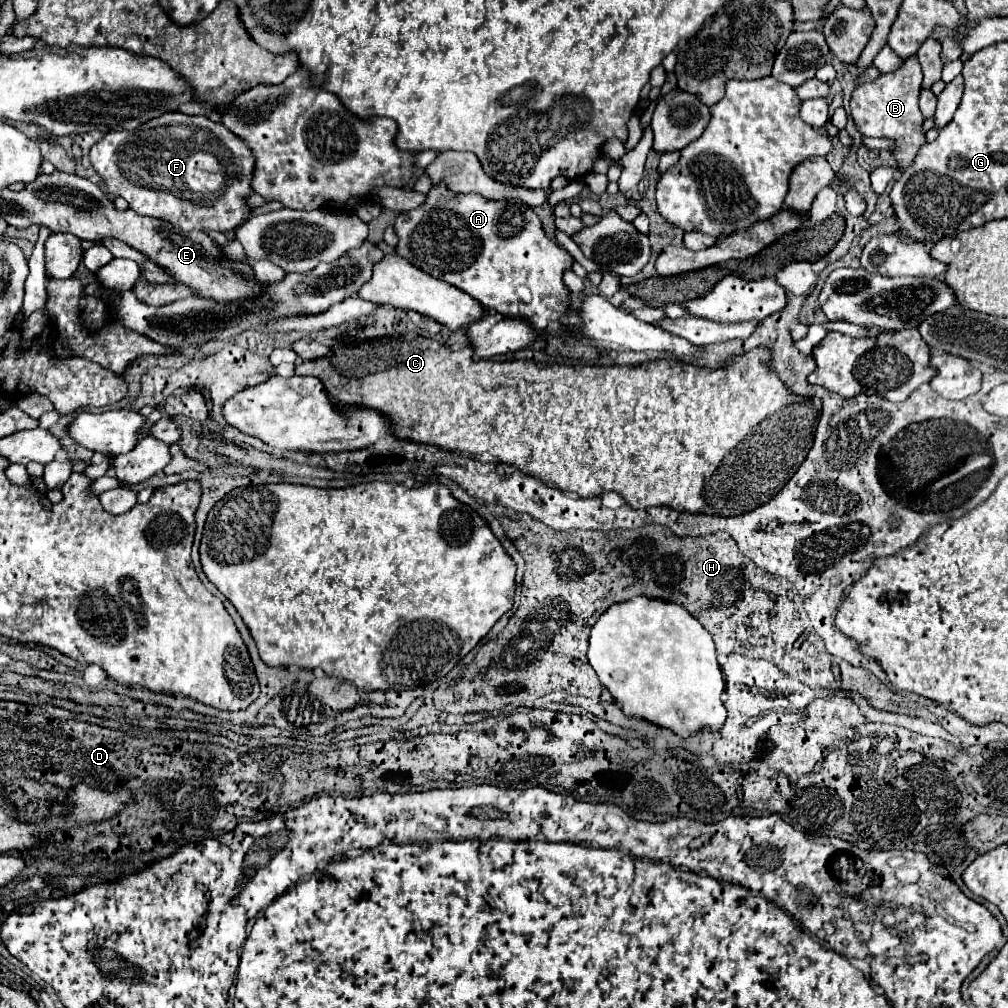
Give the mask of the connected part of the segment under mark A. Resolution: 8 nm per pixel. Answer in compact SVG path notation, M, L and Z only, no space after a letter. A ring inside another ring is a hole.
M437 183L427 193L423 205L397 217L395 233L399 235L397 255L409 259L425 273L469 293L485 309L507 317L527 317L539 331L545 331L551 321L567 313L569 291L563 283L563 271L571 267L573 257L545 235L539 217L523 201L491 201L473 193L453 193L445 183Z

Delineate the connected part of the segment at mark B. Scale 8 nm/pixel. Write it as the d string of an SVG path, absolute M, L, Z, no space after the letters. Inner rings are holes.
M913 55L909 57L899 69L881 75L877 83L869 83L865 87L857 87L851 97L851 117L865 137L885 137L895 141L893 155L897 167L903 171L913 161L917 151L925 145L925 131L923 131L923 113L919 111L919 93L921 93L921 65L919 59Z

